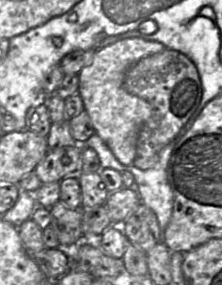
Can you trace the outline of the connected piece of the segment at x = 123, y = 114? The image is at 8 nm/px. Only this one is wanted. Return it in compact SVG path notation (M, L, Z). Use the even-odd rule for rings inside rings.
M124 38L94 52L91 61L78 73L78 93L90 116L95 133L123 165L134 165L140 131L152 114L150 104L131 94L124 86L126 72L142 58L159 53L166 47L154 40Z

